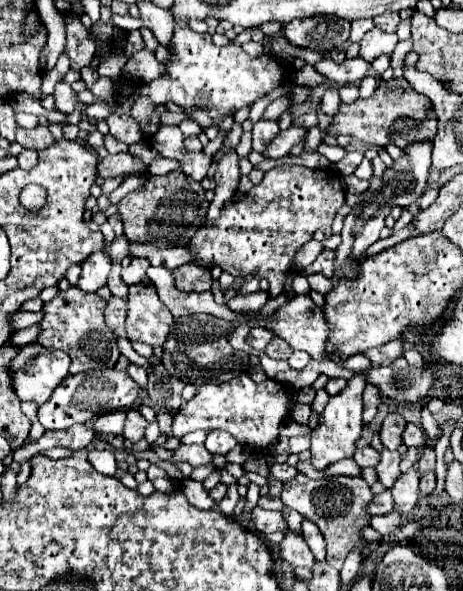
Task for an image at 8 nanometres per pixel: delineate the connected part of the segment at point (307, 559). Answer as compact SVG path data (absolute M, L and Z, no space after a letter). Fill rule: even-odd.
M284 530L284 540L278 544L280 546L280 556L294 564L294 566L308 566L312 568L314 566L314 554L310 552L308 544L304 542L304 538L294 532L294 530Z

